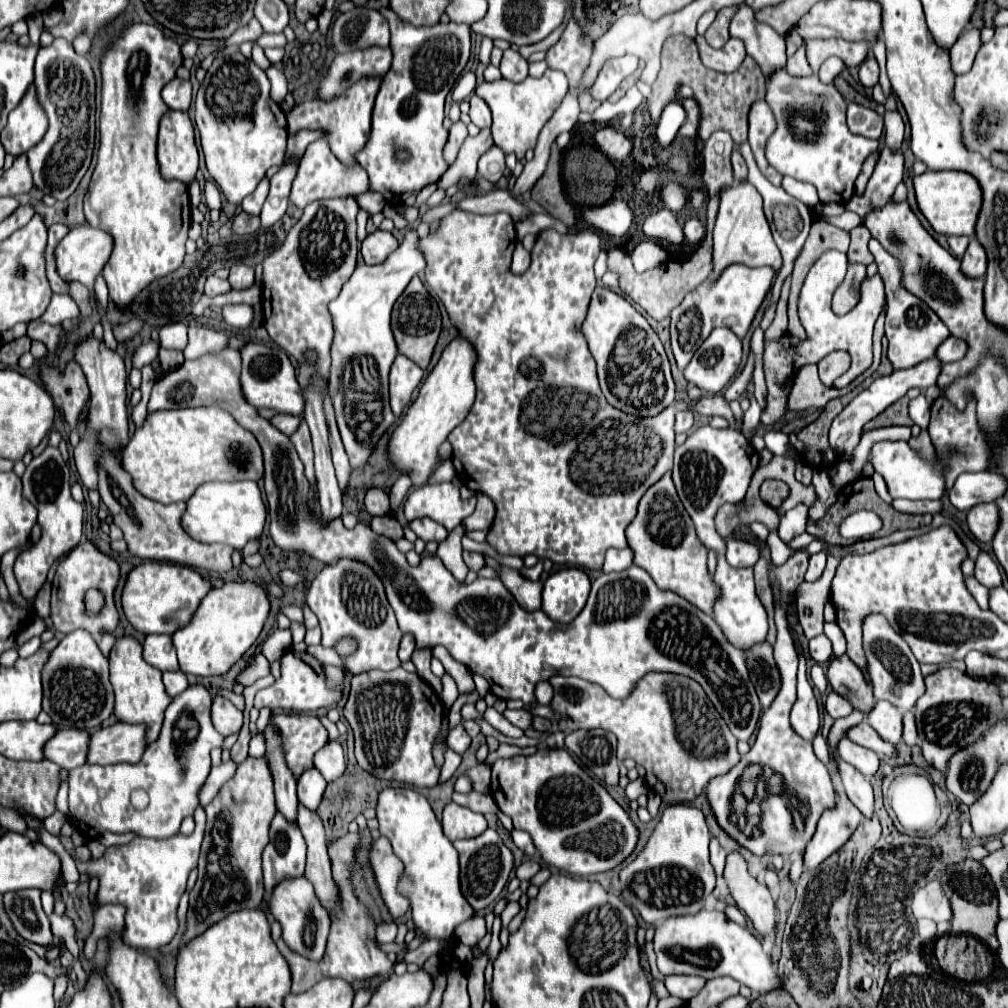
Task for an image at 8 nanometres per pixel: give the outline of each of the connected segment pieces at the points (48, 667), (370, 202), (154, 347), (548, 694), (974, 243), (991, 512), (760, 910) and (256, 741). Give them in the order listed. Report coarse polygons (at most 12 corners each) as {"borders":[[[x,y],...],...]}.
{"borders":[[[85,629],[51,651],[43,711],[93,731],[113,713],[107,657]],[[379,193],[353,195],[371,215],[381,213],[385,199]],[[154,340],[141,345],[133,355],[133,367],[157,359],[159,342]],[[549,681],[535,687],[535,697],[541,705],[549,705],[553,688]],[[973,237],[961,259],[961,273],[979,279],[987,271],[987,255]],[[995,503],[967,511],[967,527],[981,543],[993,539],[999,511]],[[741,853],[723,873],[737,907],[761,936],[775,926],[776,906]],[[263,733],[251,737],[249,755],[261,757],[265,753]]]}

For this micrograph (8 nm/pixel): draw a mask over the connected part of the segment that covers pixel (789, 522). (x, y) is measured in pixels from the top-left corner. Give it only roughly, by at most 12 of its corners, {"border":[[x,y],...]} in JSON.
{"border":[[799,503],[781,517],[779,537],[791,537],[806,531],[808,507]]}

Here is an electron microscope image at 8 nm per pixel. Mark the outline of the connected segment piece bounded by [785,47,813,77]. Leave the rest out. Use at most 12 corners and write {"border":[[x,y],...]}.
{"border":[[805,49],[787,59],[787,73],[795,77],[811,75]]}

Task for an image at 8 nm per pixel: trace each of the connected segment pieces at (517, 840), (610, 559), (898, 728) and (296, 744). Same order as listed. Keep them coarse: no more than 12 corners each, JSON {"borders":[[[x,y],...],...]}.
{"borders":[[[513,829],[511,839],[523,853],[535,855],[537,849],[527,831]],[[609,549],[603,573],[625,571],[633,565],[633,551]],[[877,701],[867,721],[895,745],[903,731],[901,711],[891,703]],[[275,713],[285,763],[299,773],[327,743],[309,713]]]}

